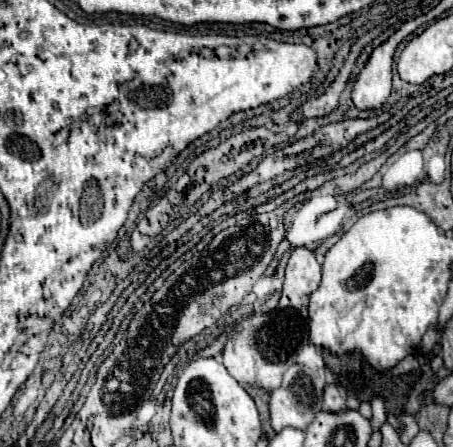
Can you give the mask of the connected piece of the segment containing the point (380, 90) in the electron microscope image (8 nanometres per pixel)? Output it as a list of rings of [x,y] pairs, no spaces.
[[[411,20],[405,22],[397,32],[393,32],[381,46],[371,52],[351,90],[351,100],[359,110],[381,108],[387,102],[391,94],[391,66],[395,48],[413,30],[415,28],[411,28]]]

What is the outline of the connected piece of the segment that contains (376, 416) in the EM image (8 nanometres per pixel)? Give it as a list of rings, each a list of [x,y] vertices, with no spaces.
[[[373,396],[371,398],[371,408],[373,408],[373,420],[371,420],[371,424],[375,426],[375,428],[379,428],[383,422],[385,422],[385,404],[383,404],[383,400],[377,396]]]

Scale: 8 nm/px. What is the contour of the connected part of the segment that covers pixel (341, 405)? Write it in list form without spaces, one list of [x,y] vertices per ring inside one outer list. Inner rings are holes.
[[[327,384],[325,390],[323,390],[323,410],[335,410],[335,412],[347,410],[341,390],[333,384]]]

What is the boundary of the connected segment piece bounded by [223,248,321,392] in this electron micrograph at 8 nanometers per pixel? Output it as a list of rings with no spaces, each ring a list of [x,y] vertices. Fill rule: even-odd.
[[[295,248],[287,262],[283,294],[275,310],[245,318],[237,332],[231,332],[223,348],[223,366],[239,384],[253,384],[265,390],[275,390],[281,384],[283,372],[295,364],[297,352],[307,338],[307,304],[309,294],[321,282],[321,266],[309,248]]]

